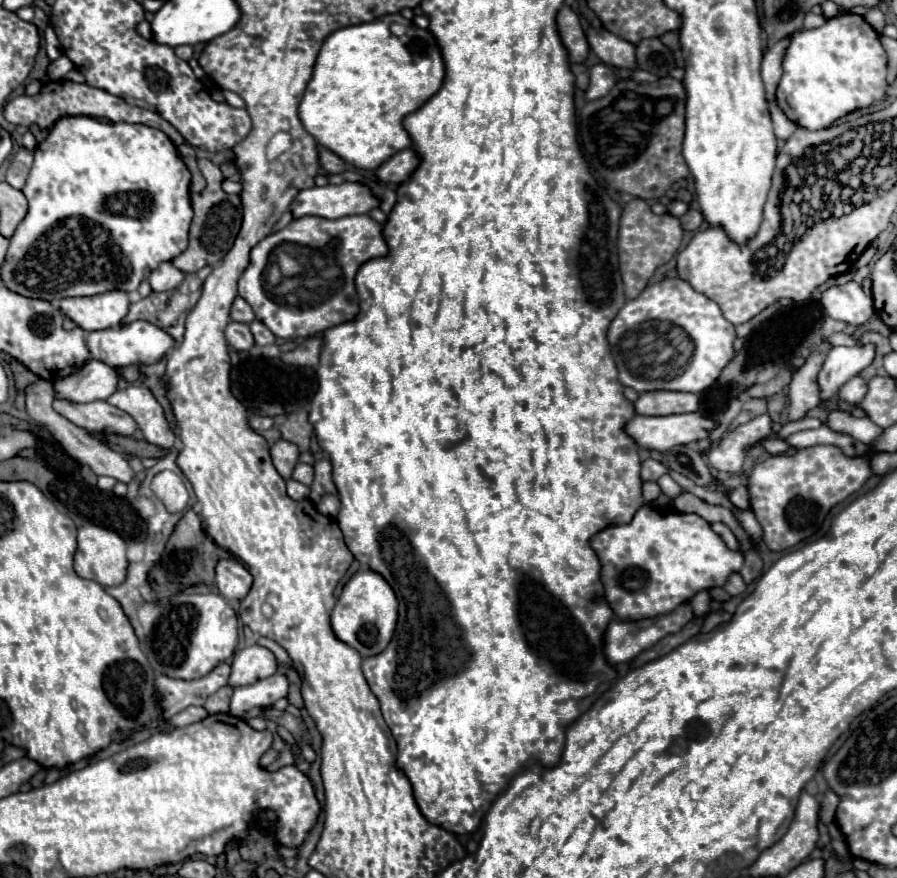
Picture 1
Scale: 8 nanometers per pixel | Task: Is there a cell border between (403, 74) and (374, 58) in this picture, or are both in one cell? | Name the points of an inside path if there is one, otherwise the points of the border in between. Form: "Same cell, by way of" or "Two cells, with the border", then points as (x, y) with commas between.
Same cell, by way of (394, 69)

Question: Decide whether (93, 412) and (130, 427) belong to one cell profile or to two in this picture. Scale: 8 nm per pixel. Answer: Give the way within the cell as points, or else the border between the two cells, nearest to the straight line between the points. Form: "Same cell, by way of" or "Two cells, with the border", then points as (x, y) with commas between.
Same cell, by way of (111, 422)

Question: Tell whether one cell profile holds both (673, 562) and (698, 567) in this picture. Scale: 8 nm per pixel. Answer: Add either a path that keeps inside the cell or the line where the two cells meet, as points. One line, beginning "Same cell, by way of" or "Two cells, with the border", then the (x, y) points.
Same cell, by way of (690, 557)

